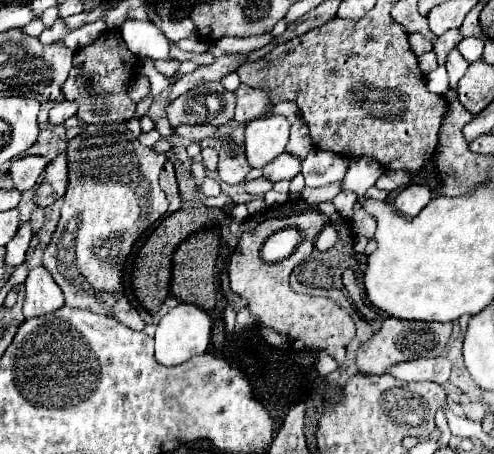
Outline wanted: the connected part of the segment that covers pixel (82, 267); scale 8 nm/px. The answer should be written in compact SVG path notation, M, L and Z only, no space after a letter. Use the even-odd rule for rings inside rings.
M91 124L83 128L77 138L69 140L65 154L69 160L69 184L63 196L59 224L43 252L43 266L63 290L67 306L91 308L91 312L113 316L127 328L143 330L145 324L139 312L129 304L123 292L121 268L135 240L167 212L167 198L157 182L167 158L165 154L139 144L137 136L127 128L127 124Z

